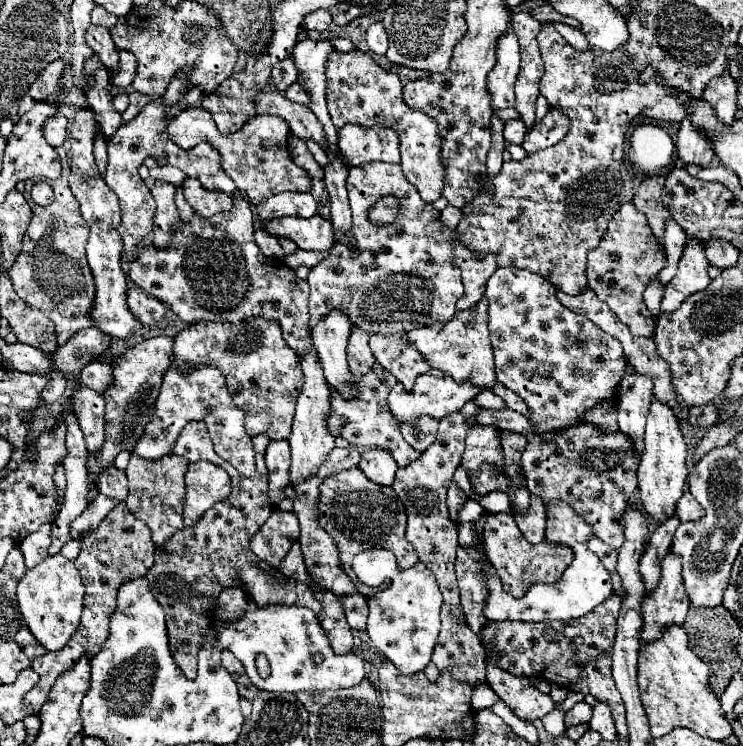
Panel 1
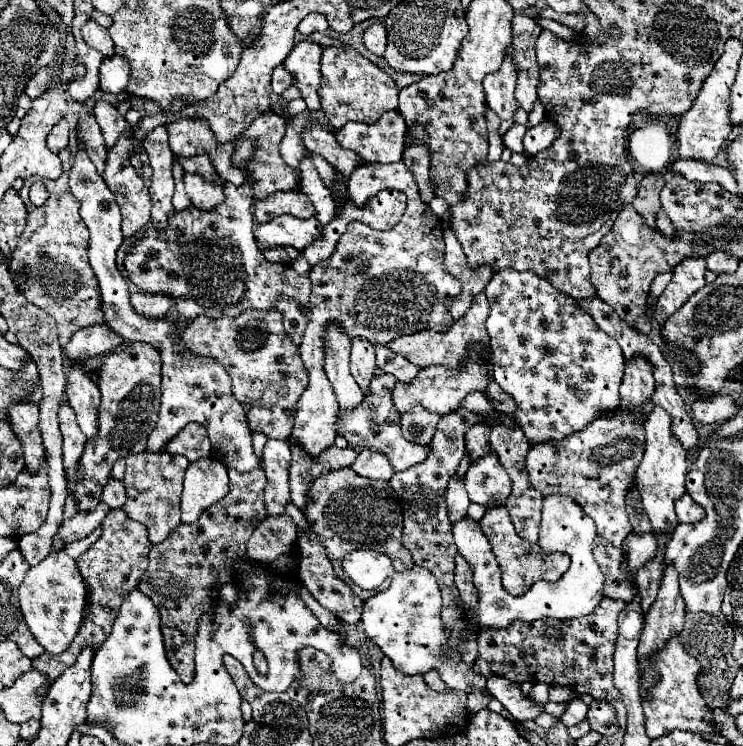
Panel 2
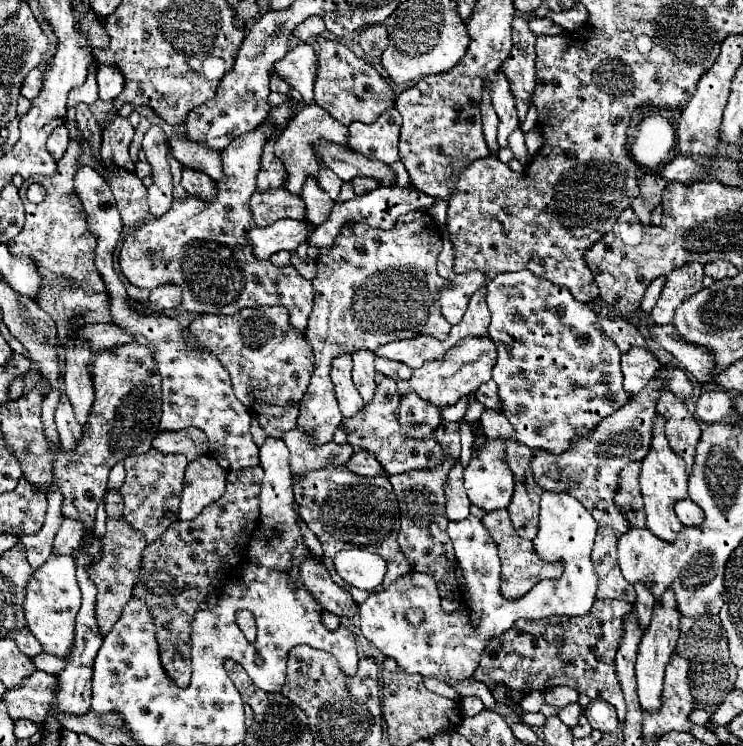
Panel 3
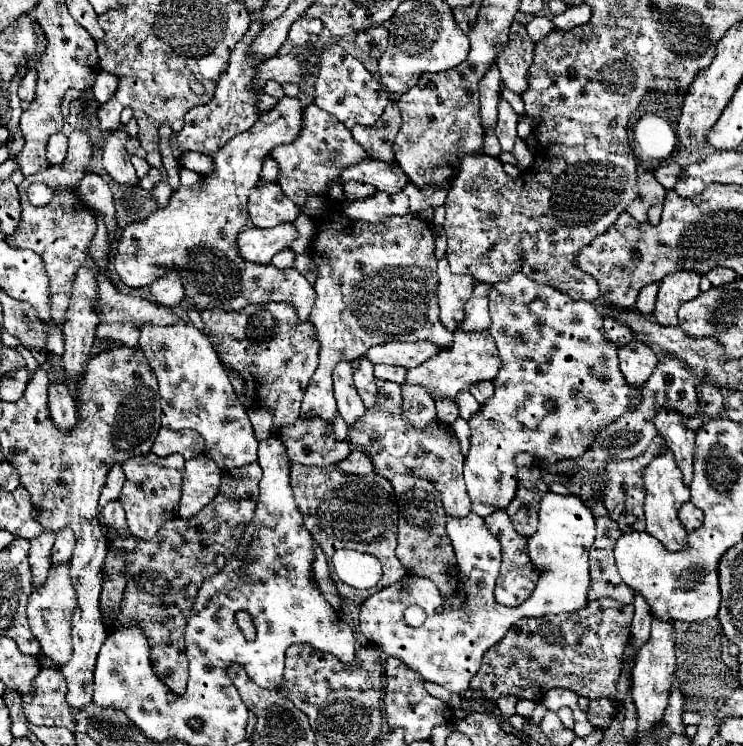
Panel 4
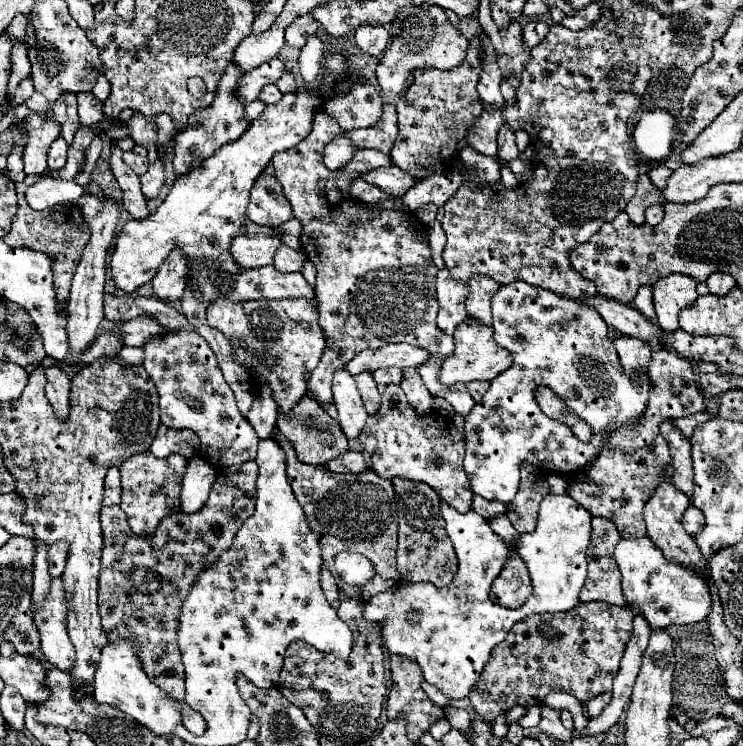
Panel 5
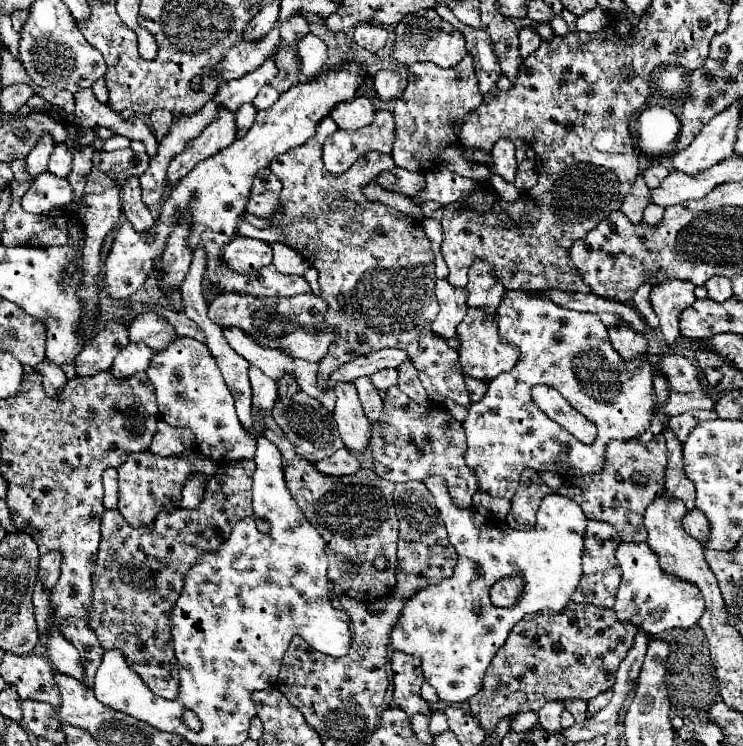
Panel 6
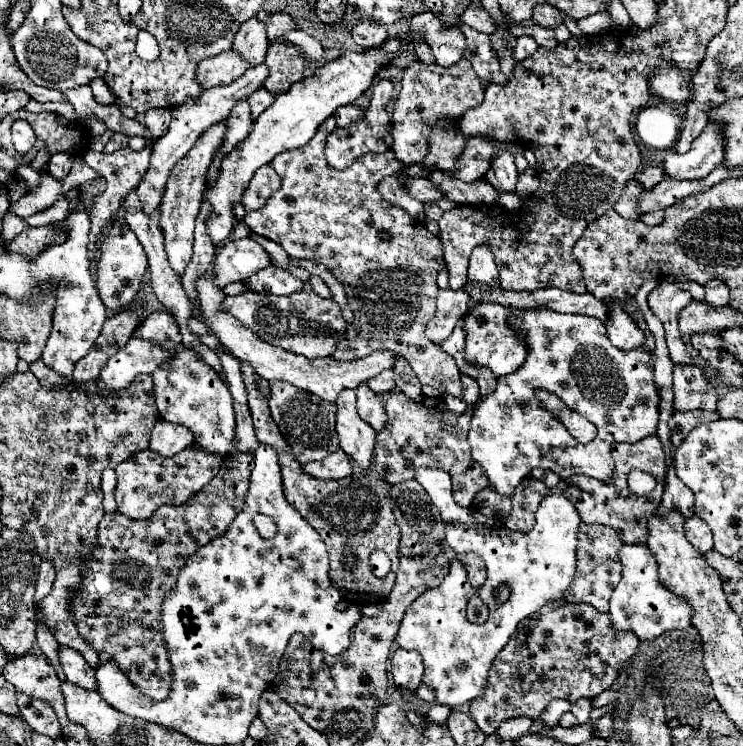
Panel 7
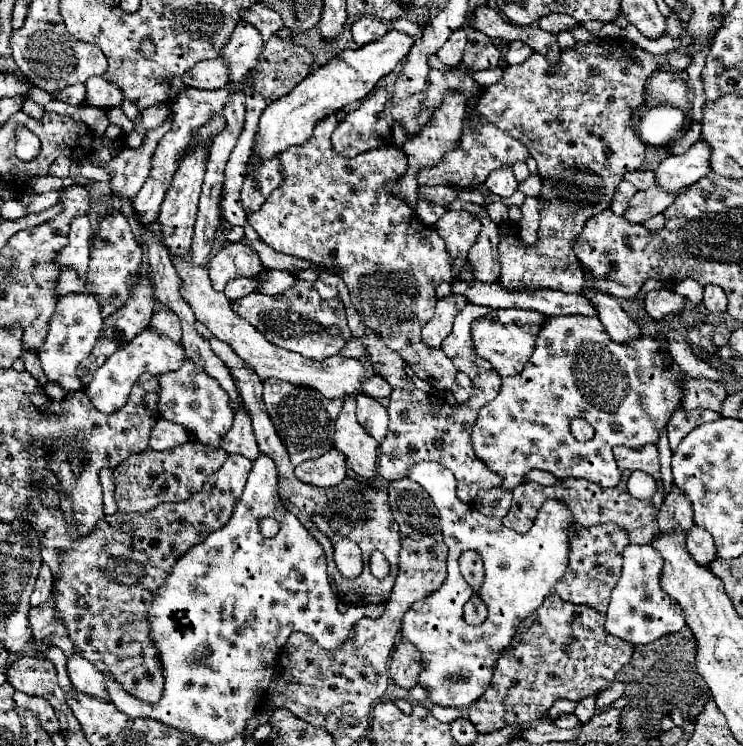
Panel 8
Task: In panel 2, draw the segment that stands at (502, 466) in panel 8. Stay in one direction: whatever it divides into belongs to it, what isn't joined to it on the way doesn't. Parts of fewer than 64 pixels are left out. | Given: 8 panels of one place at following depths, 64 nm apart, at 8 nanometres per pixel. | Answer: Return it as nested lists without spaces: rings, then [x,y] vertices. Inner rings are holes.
[[[510,268],[498,270],[486,284],[484,294],[490,304],[486,328],[494,364],[492,378],[518,402],[518,410],[512,416],[520,424],[530,444],[562,440],[564,436],[582,430],[602,412],[616,410],[618,388],[626,366],[624,354],[614,338],[598,330],[594,320],[586,312],[580,312],[578,306],[574,306],[570,296],[562,294],[534,272],[518,272]],[[496,452],[470,464],[464,484],[470,500],[482,506],[490,506],[492,502],[504,504],[510,494],[510,478],[498,462]]]

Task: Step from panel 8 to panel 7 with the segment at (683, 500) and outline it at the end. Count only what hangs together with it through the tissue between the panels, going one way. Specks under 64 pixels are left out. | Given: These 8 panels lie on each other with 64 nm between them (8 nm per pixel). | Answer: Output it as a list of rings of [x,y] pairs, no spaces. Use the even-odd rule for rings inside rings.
[[[674,460],[670,470],[666,472],[666,490],[664,490],[664,498],[662,498],[662,510],[674,510],[674,506],[678,506],[678,510],[682,510],[684,518],[690,518],[694,514],[694,494],[690,492],[690,488],[686,484],[682,484],[674,472]]]

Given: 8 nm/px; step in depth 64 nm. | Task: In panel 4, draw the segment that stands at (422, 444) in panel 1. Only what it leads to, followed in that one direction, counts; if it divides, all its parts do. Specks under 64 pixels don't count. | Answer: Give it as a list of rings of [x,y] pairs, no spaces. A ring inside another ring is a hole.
[[[402,386],[402,418],[414,426],[416,430],[424,430],[426,426],[436,422],[436,406],[434,400],[420,386]]]

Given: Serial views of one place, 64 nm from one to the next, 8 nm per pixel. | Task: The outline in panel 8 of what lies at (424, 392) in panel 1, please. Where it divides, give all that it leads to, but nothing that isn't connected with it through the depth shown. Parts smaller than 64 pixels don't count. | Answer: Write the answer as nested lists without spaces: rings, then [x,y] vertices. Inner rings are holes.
[[[494,308],[486,316],[472,322],[474,352],[480,358],[488,360],[500,376],[520,374],[524,370],[526,360],[530,360],[530,354],[534,350],[534,334],[538,332],[538,326],[544,322],[544,318],[546,318],[544,314],[530,310]]]

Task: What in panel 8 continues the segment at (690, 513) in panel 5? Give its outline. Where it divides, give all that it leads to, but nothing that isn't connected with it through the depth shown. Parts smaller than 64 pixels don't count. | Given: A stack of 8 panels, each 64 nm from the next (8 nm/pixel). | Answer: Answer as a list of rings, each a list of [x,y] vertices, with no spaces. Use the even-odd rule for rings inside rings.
[[[692,524],[692,528],[686,534],[686,546],[690,550],[690,554],[694,554],[696,562],[702,562],[704,566],[708,566],[714,556],[716,556],[716,548],[714,548],[714,540],[710,536],[710,532],[706,532],[706,528]]]

